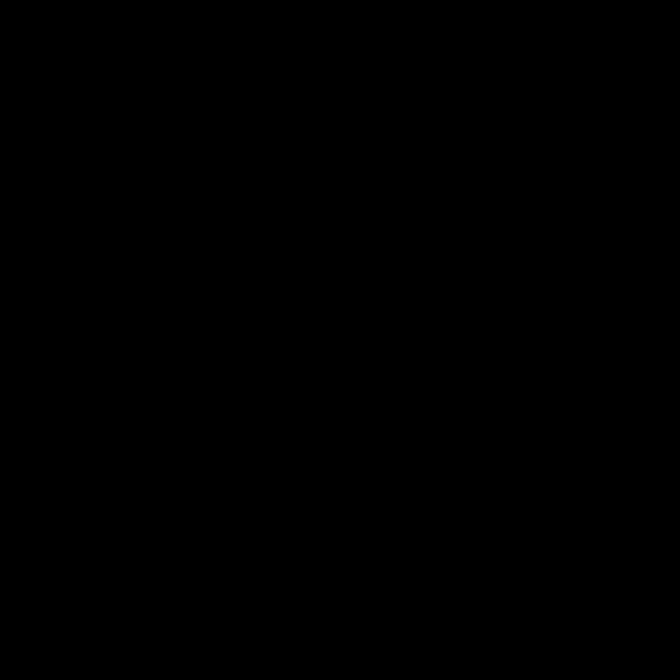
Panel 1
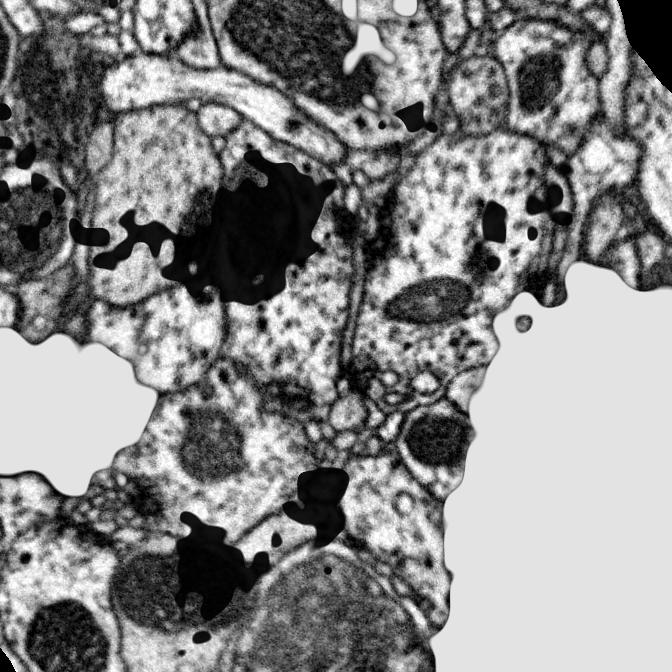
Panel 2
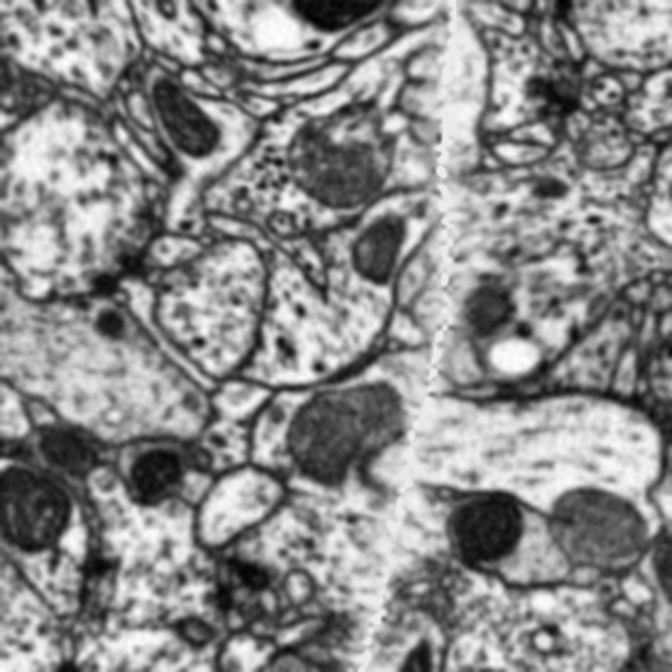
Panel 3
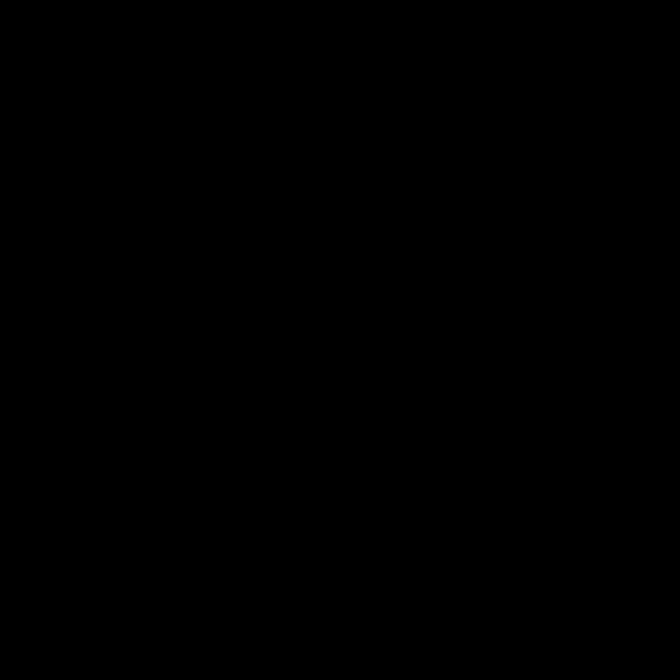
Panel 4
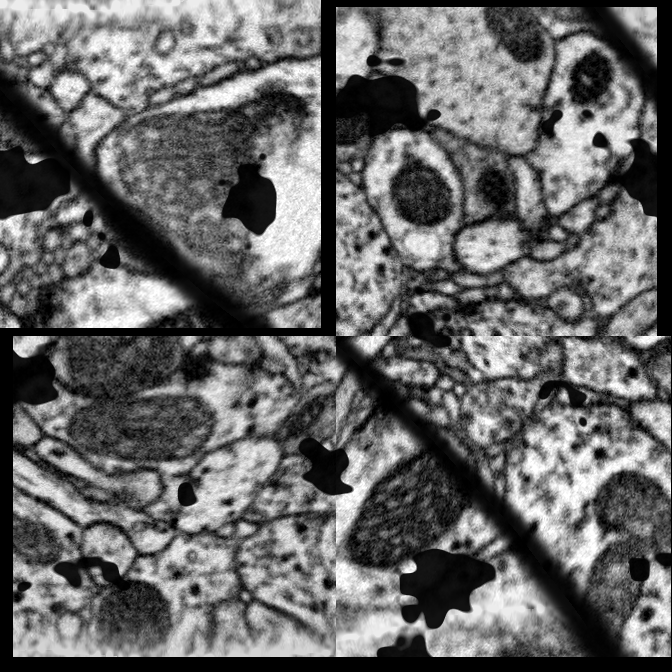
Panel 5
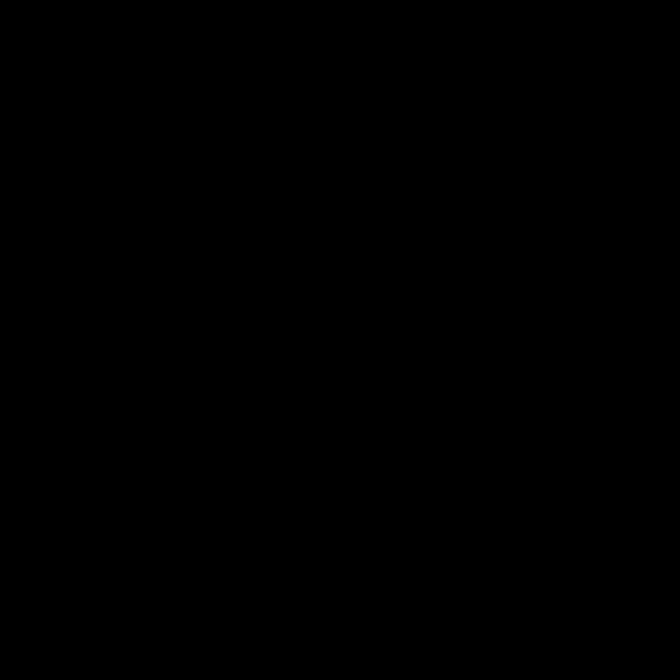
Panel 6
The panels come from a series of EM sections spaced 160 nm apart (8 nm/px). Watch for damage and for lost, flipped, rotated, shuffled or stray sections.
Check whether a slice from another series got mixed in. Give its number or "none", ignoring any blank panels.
none

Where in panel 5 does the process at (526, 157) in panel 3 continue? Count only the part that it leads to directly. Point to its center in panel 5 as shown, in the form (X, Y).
(151, 535)

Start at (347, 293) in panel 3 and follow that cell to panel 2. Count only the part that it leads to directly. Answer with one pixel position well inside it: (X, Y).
(450, 294)

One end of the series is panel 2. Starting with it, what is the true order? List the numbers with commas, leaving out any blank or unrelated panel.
2, 5, 3

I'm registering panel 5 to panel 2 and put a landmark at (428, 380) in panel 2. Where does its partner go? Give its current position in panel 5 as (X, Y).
(74, 606)

